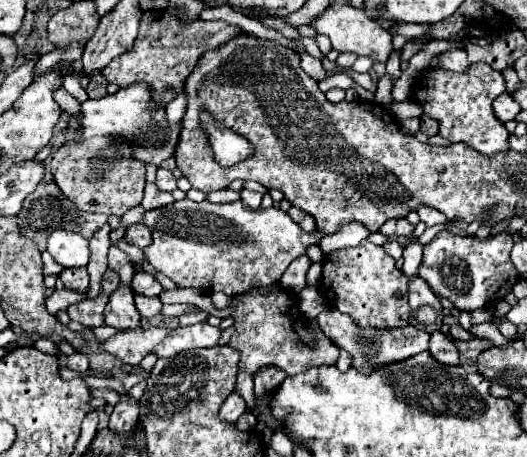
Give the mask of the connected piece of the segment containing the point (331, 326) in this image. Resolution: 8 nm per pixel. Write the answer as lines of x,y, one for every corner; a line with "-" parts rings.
335,307
325,309
319,317
317,323
321,327
321,331
333,341
337,343
341,349
345,349
351,355
351,367
355,367
357,371
361,371
363,375
369,375
375,367
381,365
389,365
389,363
397,363
397,361
405,361
421,351
427,351
429,345
430,334
425,333
423,329
417,329
413,325
407,325
402,328
393,329
375,329
375,327
361,327
353,321
351,315
345,315
341,311
337,311

